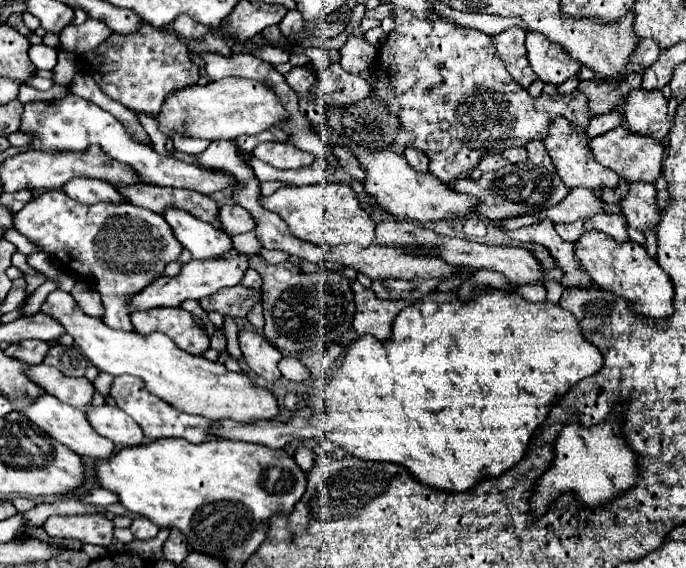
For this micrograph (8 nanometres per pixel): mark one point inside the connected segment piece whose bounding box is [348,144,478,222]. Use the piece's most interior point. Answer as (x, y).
(390, 180)

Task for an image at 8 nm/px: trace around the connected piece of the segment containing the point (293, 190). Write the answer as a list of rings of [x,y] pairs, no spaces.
[[[314,184],[314,186],[284,186],[276,190],[272,196],[266,196],[260,200],[260,204],[276,212],[286,224],[290,234],[294,234],[300,240],[324,244],[324,246],[336,246],[336,244],[360,244],[360,246],[372,246],[374,242],[374,222],[370,216],[360,208],[358,196],[348,188],[350,184]]]

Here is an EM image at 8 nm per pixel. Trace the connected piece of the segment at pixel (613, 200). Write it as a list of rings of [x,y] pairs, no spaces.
[[[622,180],[618,188],[602,188],[602,196],[606,204],[618,204],[624,194],[626,194],[626,180]]]

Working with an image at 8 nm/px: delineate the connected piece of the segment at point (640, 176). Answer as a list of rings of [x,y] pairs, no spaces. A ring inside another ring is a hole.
[[[618,126],[618,128],[614,128],[602,136],[588,140],[588,146],[592,148],[596,160],[600,160],[600,164],[604,164],[606,168],[614,170],[620,178],[640,180],[640,182],[656,182],[662,174],[665,146],[652,136],[636,134],[624,126]]]

